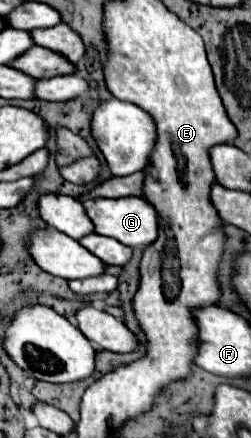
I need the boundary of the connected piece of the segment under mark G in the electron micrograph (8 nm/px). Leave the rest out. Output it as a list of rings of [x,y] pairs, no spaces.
[[[122,197],[122,199],[98,199],[94,207],[88,209],[88,217],[94,221],[96,233],[112,237],[128,247],[148,247],[158,237],[158,211],[146,203],[142,197]]]

